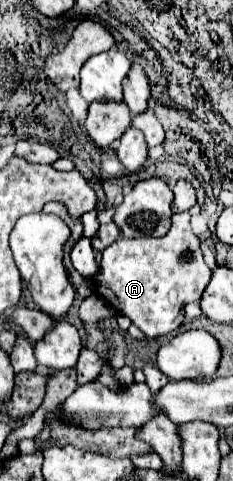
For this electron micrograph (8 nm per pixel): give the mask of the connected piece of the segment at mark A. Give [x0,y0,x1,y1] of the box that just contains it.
[94,212,210,338]

